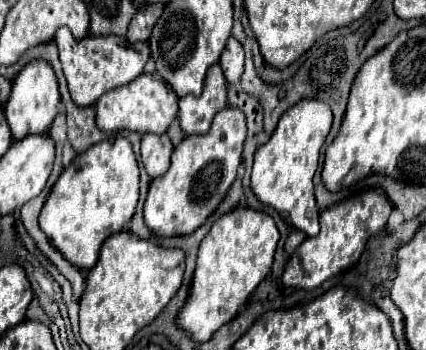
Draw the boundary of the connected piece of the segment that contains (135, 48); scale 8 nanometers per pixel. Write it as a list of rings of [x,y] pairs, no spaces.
[[[60,27],[54,41],[60,51],[60,61],[72,101],[80,107],[94,105],[106,91],[130,83],[142,73],[146,61],[150,59],[148,43],[128,43],[124,37],[116,35],[86,35],[84,39],[74,39],[66,27]]]

